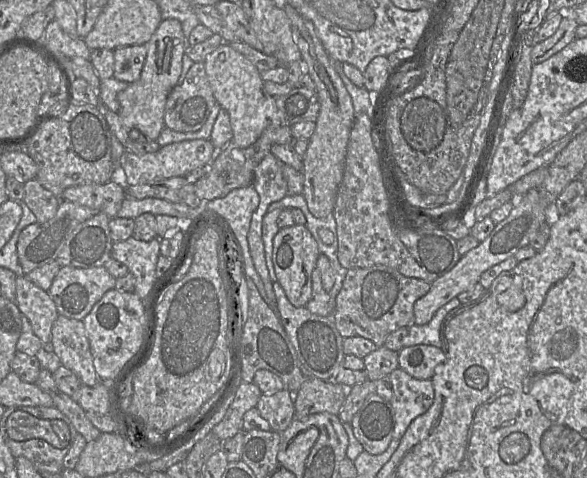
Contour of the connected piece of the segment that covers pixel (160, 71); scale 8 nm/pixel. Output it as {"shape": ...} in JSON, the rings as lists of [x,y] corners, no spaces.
{"shape":[[[177,19],[162,20],[151,39],[143,45],[147,48],[147,55],[140,78],[118,93],[118,114],[126,127],[137,129],[149,140],[156,141],[165,128],[164,111],[167,97],[176,86],[182,71],[186,44],[181,22]]]}

